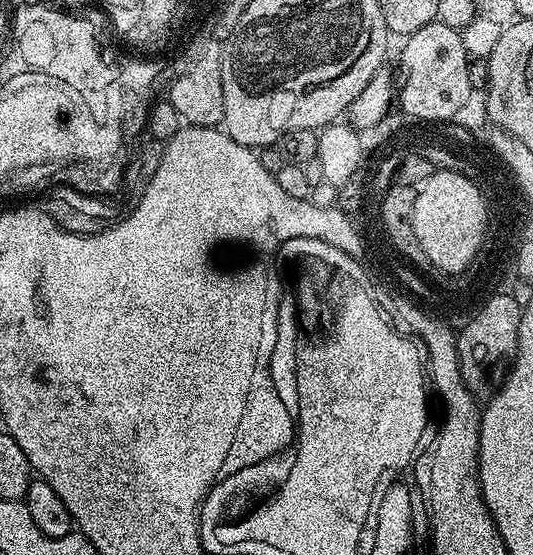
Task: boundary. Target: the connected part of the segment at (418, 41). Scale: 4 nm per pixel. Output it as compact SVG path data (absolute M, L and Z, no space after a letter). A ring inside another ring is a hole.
M434 19L431 24L419 27L419 31L408 34L404 41L401 57L405 60L403 73L409 78L404 92L405 107L409 113L434 117L436 122L456 118L456 113L468 103L469 96L475 93L474 83L468 75L471 56L464 46L462 30L452 29Z

